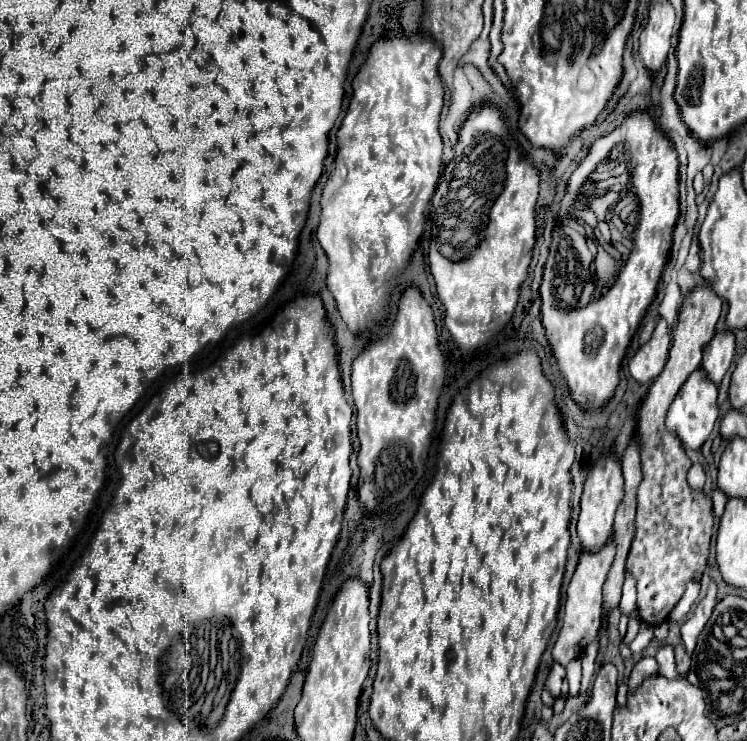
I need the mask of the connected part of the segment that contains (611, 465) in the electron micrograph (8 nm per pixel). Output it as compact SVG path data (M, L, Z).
M603 456L601 460L595 462L591 468L585 490L581 496L581 512L579 512L579 522L577 522L577 534L581 538L583 550L587 552L599 552L607 540L613 534L613 516L623 500L623 474L621 474L621 464L615 456Z

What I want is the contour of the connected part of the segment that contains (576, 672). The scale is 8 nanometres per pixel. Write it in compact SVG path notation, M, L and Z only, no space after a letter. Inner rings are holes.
M573 658L567 664L567 680L569 680L569 694L575 696L579 690L579 682L581 682L581 660Z

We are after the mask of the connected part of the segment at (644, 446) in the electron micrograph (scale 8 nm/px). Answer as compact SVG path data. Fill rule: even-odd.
M695 288L683 302L679 324L673 328L673 346L667 368L651 384L639 416L637 438L641 446L643 482L639 486L637 532L627 556L627 570L637 580L639 618L649 626L659 626L669 618L673 606L681 600L687 582L699 582L705 570L709 540L713 528L711 500L703 492L689 488L685 474L691 466L681 442L665 428L665 418L673 398L691 372L701 366L701 352L715 336L715 324L721 316L721 298L713 288Z

